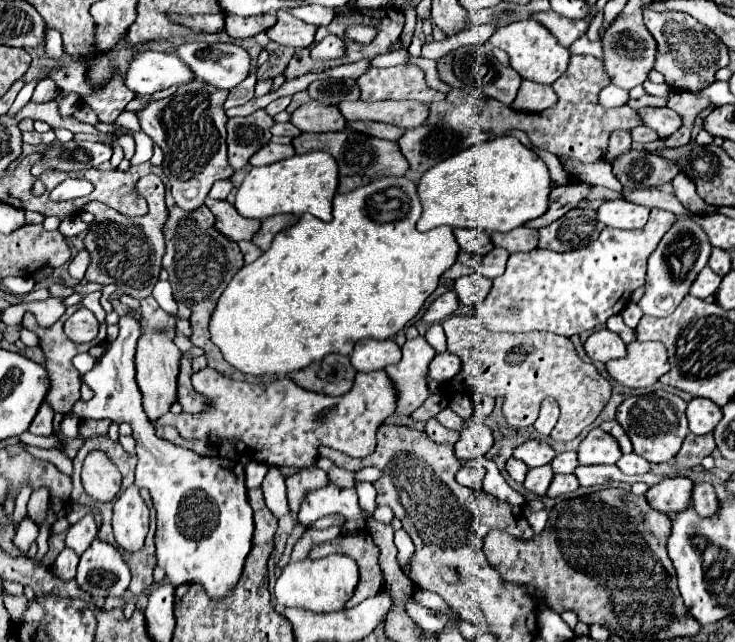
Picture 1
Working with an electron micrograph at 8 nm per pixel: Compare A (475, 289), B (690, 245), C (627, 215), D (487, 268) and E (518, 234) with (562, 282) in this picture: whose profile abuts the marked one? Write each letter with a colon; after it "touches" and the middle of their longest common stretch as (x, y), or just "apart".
A: touches (487, 295)
B: touches (660, 240)
C: touches (631, 229)
D: touches (505, 268)
E: touches (524, 251)

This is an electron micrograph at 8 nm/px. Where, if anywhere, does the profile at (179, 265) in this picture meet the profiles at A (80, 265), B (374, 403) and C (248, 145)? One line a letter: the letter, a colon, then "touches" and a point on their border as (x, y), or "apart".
A: apart
B: touches (239, 379)
C: apart

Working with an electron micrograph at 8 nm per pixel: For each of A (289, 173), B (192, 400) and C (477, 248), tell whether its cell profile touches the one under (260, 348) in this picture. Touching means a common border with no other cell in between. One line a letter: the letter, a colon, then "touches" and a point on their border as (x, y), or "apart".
A: touches (320, 218)
B: apart
C: touches (455, 239)

